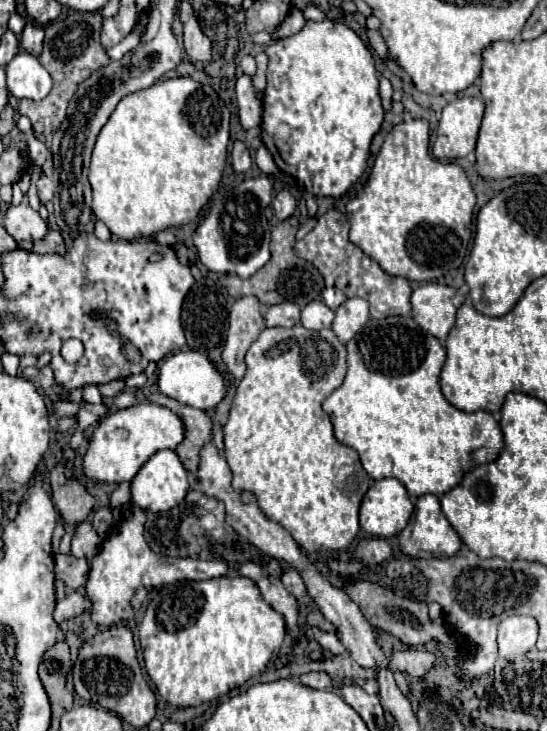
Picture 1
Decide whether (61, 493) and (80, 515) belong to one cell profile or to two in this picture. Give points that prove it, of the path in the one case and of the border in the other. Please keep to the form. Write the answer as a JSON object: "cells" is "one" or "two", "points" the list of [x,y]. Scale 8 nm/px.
{"cells":"one","points":[[66,507]]}

